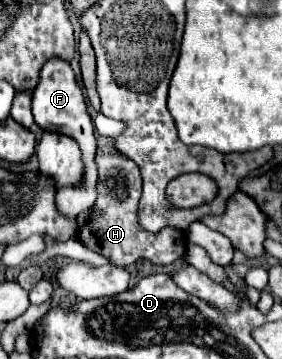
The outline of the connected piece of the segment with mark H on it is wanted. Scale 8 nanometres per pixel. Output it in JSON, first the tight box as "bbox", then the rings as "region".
{"bbox":[76,145,186,267],"region":[[[112,145],[98,149],[96,163],[100,171],[98,199],[96,199],[100,217],[82,225],[76,239],[84,247],[102,253],[110,263],[120,265],[120,267],[128,267],[136,263],[138,259],[148,259],[154,265],[170,265],[176,259],[184,257],[186,253],[184,231],[162,229],[160,233],[148,233],[148,231],[142,231],[142,227],[138,225],[136,213],[138,213],[138,199],[142,191],[142,177],[140,177],[138,165],[126,157],[120,157],[120,153]]]}

